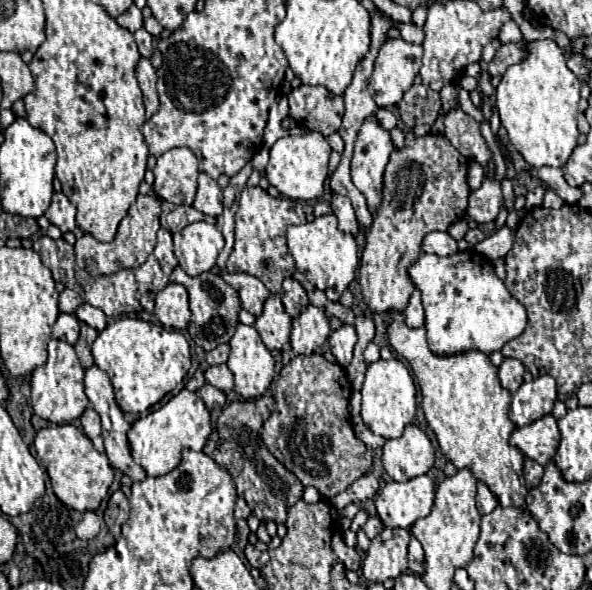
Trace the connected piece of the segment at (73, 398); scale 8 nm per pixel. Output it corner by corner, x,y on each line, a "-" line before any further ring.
50,340
47,345
47,360
44,366
38,366
30,376
32,386
32,408
36,416
54,422
66,424
74,418
80,418
82,412
88,408
88,398
84,394
84,368
78,362
74,348
62,340

